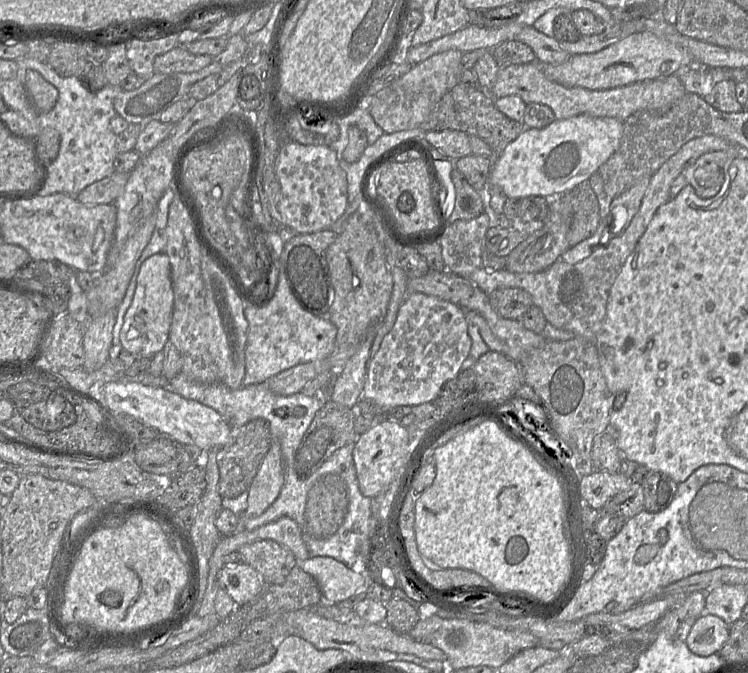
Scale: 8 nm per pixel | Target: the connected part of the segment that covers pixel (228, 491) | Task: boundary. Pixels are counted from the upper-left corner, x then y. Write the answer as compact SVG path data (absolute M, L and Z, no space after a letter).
M252 419L240 428L231 428L230 442L219 448L217 456L218 490L222 498L235 498L250 487L270 444L270 427L265 419Z

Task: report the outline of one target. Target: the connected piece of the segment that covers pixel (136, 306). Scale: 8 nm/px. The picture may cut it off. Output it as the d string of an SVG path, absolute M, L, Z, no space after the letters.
M166 253L147 258L140 267L133 299L127 309L120 332L122 348L132 354L152 357L163 350L169 339L173 310L170 261Z

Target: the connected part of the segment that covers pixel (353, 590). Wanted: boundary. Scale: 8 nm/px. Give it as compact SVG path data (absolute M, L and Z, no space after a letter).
M315 556L304 561L296 560L296 565L315 579L320 588L323 599L327 603L339 603L344 601L355 595L358 591L362 591L365 586L367 595L369 576L364 577L361 574L354 572L351 568L334 558Z

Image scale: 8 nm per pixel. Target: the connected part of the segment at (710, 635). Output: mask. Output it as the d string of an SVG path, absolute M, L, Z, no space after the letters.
M704 613L697 618L687 639L688 648L698 656L718 653L729 637L730 625L718 616Z

